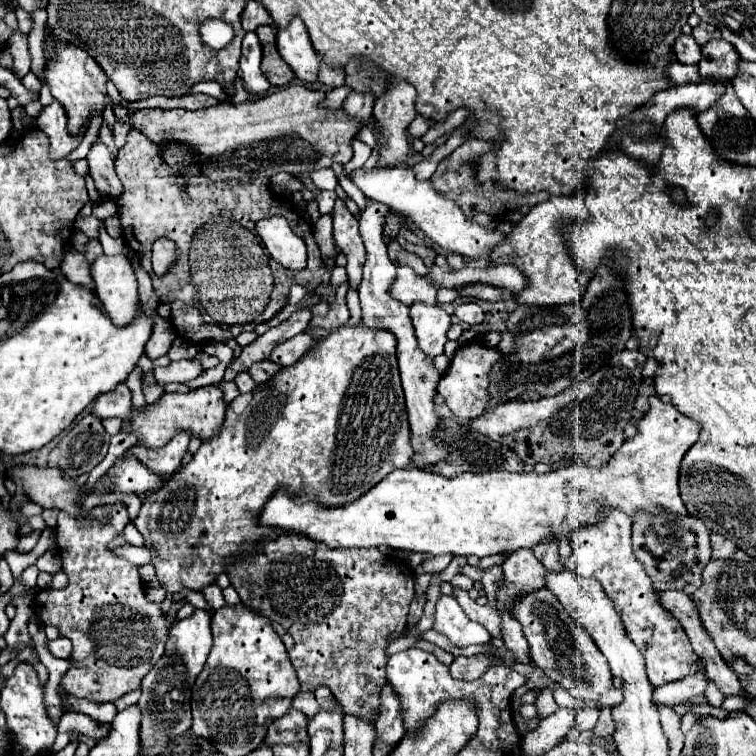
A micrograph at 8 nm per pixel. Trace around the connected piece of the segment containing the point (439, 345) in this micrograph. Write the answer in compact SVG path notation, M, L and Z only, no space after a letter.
M413 303L409 311L411 311L409 315L413 321L421 351L431 359L435 359L437 355L443 355L447 329L451 327L451 317L439 305Z

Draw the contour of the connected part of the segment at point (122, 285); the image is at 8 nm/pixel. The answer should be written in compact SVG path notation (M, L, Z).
M101 255L91 265L91 275L107 315L117 327L127 327L139 311L137 277L125 255Z

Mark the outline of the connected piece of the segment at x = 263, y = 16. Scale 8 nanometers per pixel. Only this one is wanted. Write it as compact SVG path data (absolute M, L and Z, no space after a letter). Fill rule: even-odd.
M249 1L243 15L241 15L241 23L243 23L245 31L255 31L259 25L273 25L273 19L261 3Z

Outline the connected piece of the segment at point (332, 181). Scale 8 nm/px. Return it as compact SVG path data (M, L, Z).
M321 169L321 171L315 171L315 173L309 173L307 175L315 187L319 189L333 189L337 185L337 177L333 173L333 169Z

